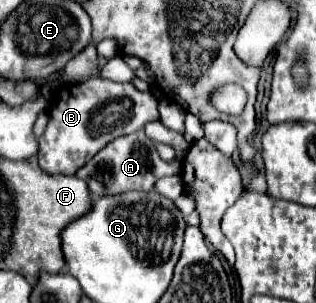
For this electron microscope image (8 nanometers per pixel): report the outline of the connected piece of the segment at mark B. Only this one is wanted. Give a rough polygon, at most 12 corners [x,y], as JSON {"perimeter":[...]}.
{"perimeter":[[131,82],[61,86],[39,166],[75,174],[119,136],[159,118]]}

